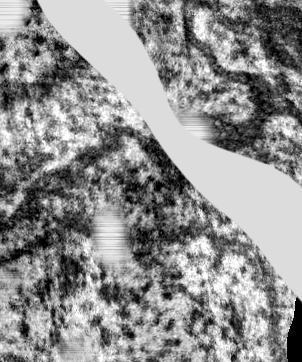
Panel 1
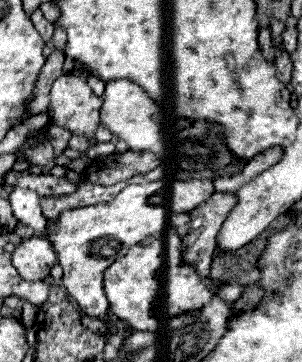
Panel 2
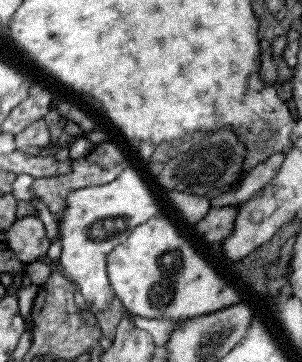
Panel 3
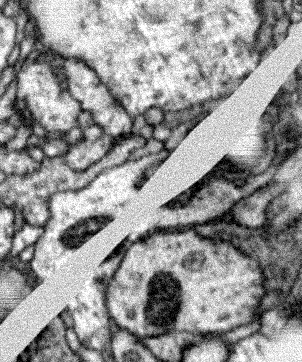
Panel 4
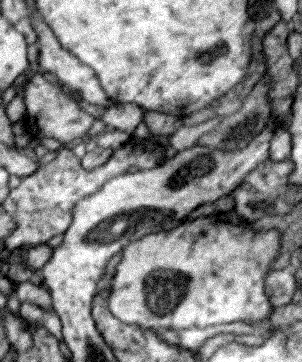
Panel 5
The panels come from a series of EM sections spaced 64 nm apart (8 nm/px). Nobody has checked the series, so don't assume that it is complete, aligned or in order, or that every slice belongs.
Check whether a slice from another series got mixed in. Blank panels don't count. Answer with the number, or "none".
1

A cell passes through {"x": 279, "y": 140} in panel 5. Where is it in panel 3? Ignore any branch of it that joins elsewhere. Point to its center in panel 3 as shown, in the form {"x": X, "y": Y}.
{"x": 265, "y": 172}

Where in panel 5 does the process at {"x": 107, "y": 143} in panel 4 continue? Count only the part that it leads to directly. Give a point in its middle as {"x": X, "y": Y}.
{"x": 95, "y": 159}

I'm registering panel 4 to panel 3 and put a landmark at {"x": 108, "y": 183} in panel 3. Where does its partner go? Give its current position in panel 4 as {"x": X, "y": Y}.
{"x": 82, "y": 189}

